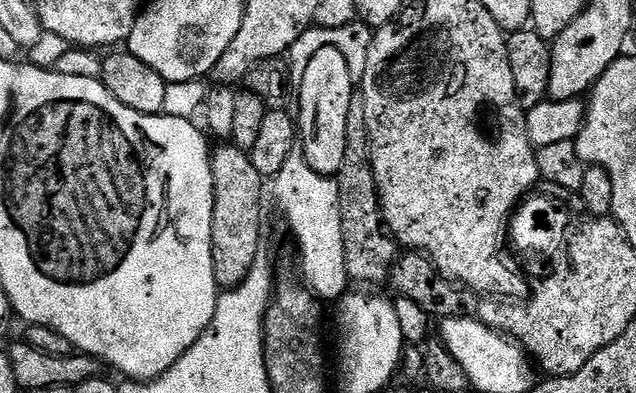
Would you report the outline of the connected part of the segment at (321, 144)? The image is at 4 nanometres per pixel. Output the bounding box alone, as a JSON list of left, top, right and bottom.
[298,48,354,177]

